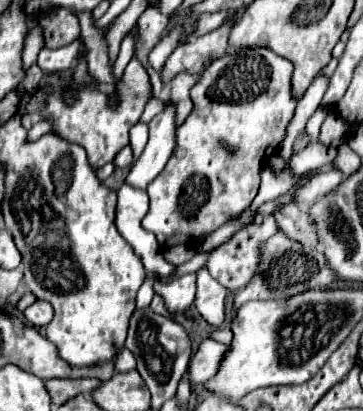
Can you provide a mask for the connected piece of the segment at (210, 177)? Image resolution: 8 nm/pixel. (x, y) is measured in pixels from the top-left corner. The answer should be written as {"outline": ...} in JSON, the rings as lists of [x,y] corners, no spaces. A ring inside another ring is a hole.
{"outline":[[[242,48],[240,52],[228,52],[226,56],[218,58],[204,72],[202,80],[190,92],[194,108],[192,108],[188,122],[184,122],[178,128],[178,146],[172,152],[166,168],[160,172],[160,176],[156,176],[146,188],[148,196],[150,196],[150,210],[144,216],[142,226],[156,234],[158,244],[174,244],[176,246],[176,244],[200,242],[202,238],[212,234],[218,226],[222,226],[230,218],[238,216],[252,204],[254,196],[258,194],[262,164],[266,158],[270,158],[272,154],[276,154],[280,150],[280,144],[286,136],[286,128],[296,110],[296,98],[292,96],[292,84],[290,84],[292,70],[294,70],[292,62],[286,60],[284,56],[278,56],[270,48]],[[240,80],[244,80],[246,86],[260,86],[262,94],[246,92],[244,88],[240,88],[244,84]],[[218,84],[228,84],[228,86],[236,86],[236,88],[218,86]],[[216,86],[218,86],[218,92],[222,92],[220,100],[226,100],[226,102],[220,102],[218,92],[216,94],[212,92],[212,88],[216,88]],[[222,142],[226,142],[232,148],[232,152],[228,152],[222,146]],[[192,202],[204,202],[204,204],[194,206],[196,212],[192,214]]]}

